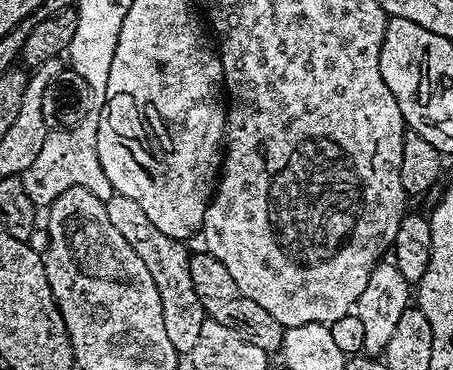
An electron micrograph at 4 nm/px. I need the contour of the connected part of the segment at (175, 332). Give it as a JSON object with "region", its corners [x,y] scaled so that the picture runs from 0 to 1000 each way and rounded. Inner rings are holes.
{"region":[[[254,522],[232,543],[232,562],[245,608],[254,608],[254,619],[280,641],[280,662],[289,662],[289,673],[316,695],[316,716],[325,716],[325,727],[333,727],[333,749],[342,749],[342,770],[360,814],[360,873],[369,878],[369,911],[377,911],[377,932],[386,932],[395,954],[424,954],[439,922],[439,889],[448,889],[448,868],[457,854],[422,759],[419,670],[408,670],[411,659],[402,649],[351,630],[351,619],[333,608],[325,576],[316,576],[316,562],[289,543],[289,532]]]}

